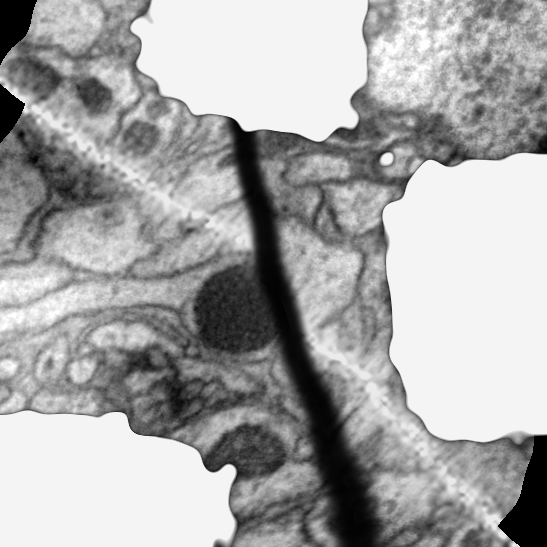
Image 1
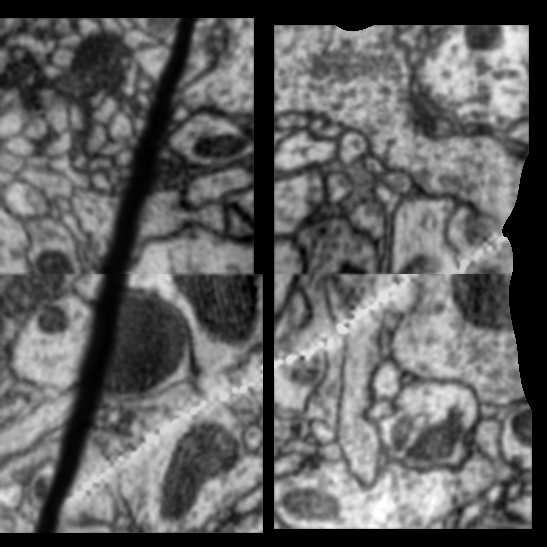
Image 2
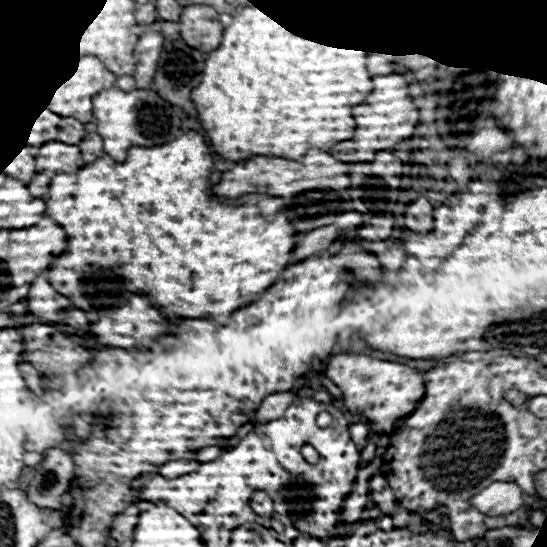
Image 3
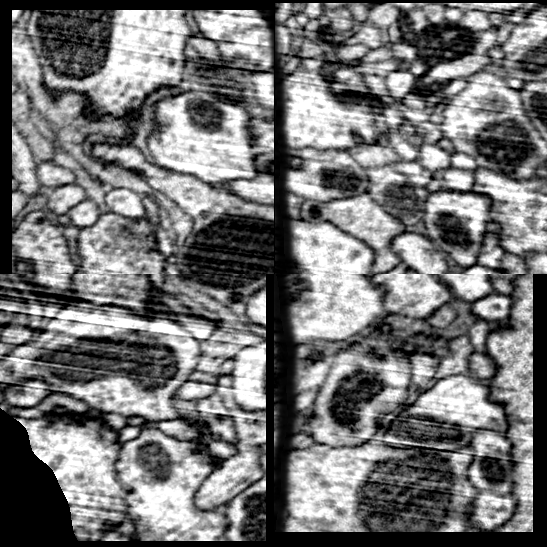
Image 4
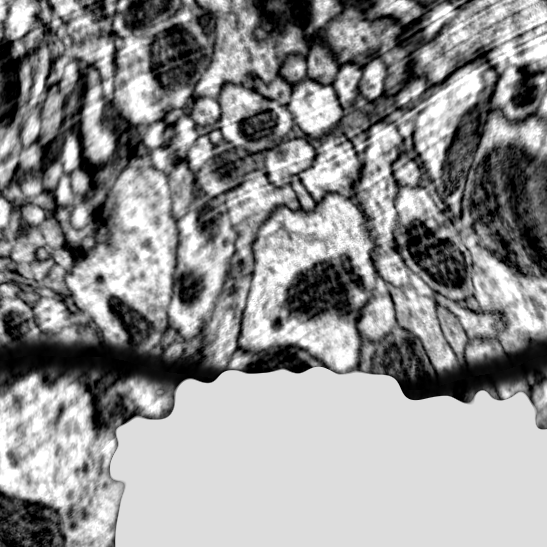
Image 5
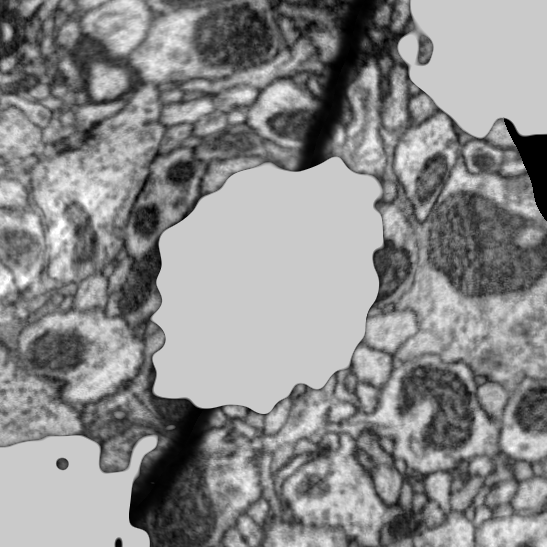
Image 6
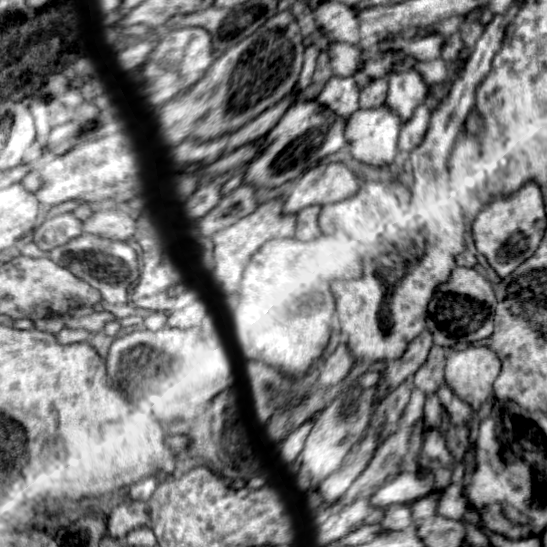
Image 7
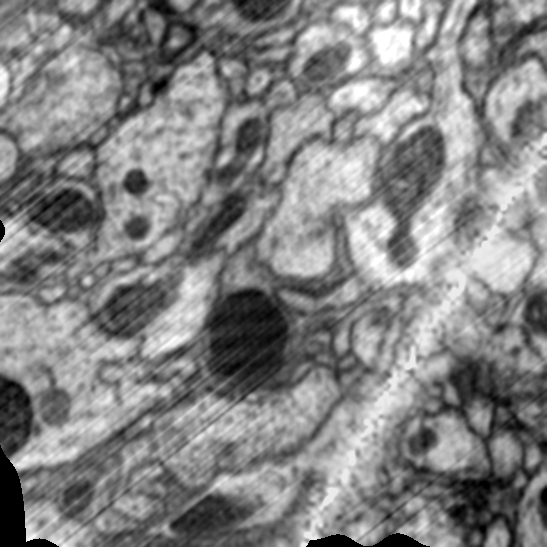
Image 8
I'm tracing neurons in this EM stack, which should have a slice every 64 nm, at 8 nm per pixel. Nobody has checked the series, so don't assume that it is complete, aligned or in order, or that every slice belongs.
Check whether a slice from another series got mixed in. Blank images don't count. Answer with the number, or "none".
3

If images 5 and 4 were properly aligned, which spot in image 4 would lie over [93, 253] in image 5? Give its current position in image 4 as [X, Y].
[337, 86]

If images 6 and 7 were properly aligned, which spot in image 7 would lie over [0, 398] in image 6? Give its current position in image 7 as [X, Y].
[74, 417]

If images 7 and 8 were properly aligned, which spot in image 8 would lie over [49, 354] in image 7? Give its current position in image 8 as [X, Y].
[30, 317]

